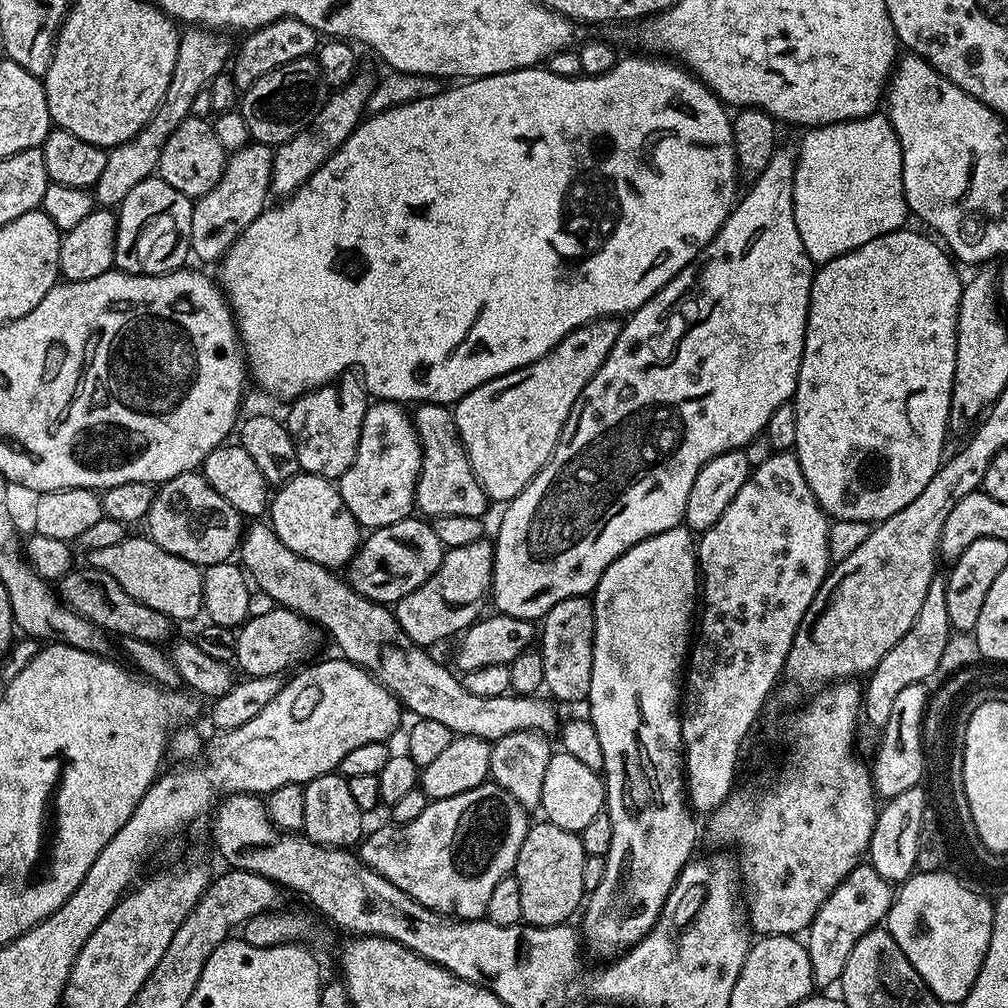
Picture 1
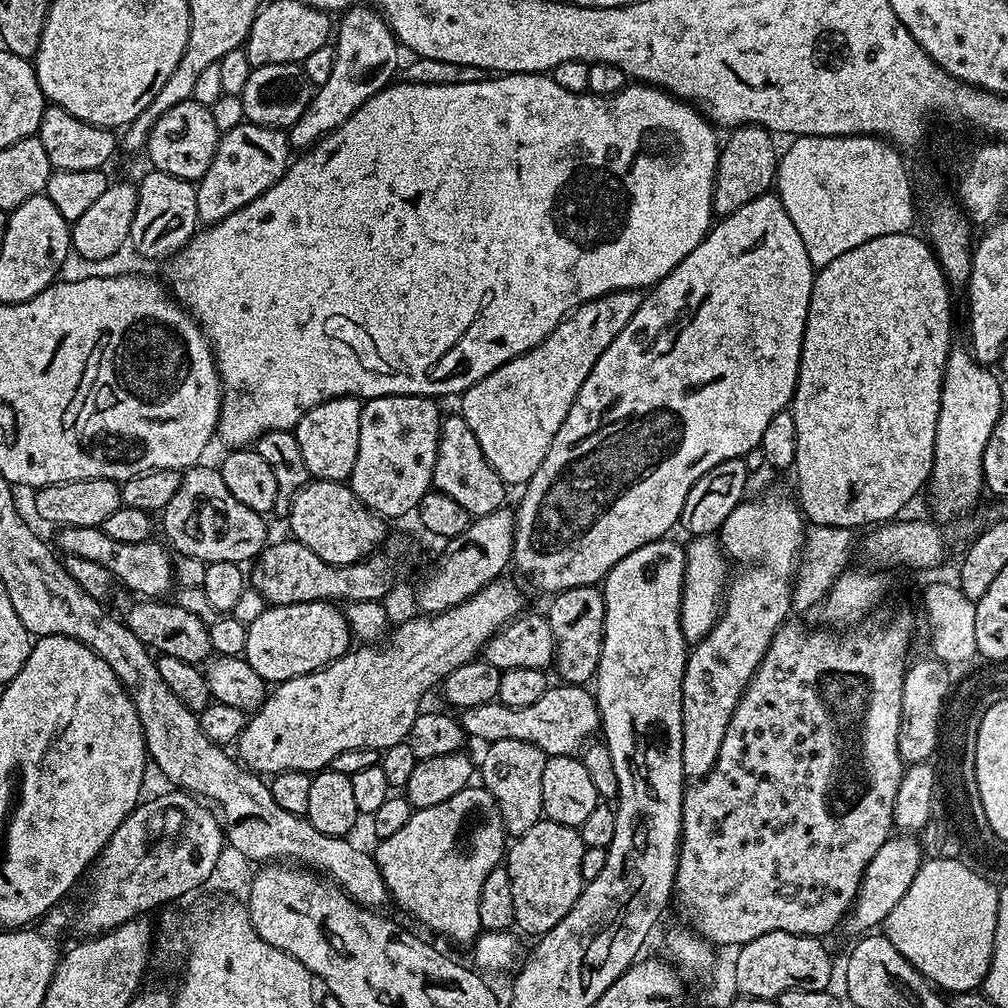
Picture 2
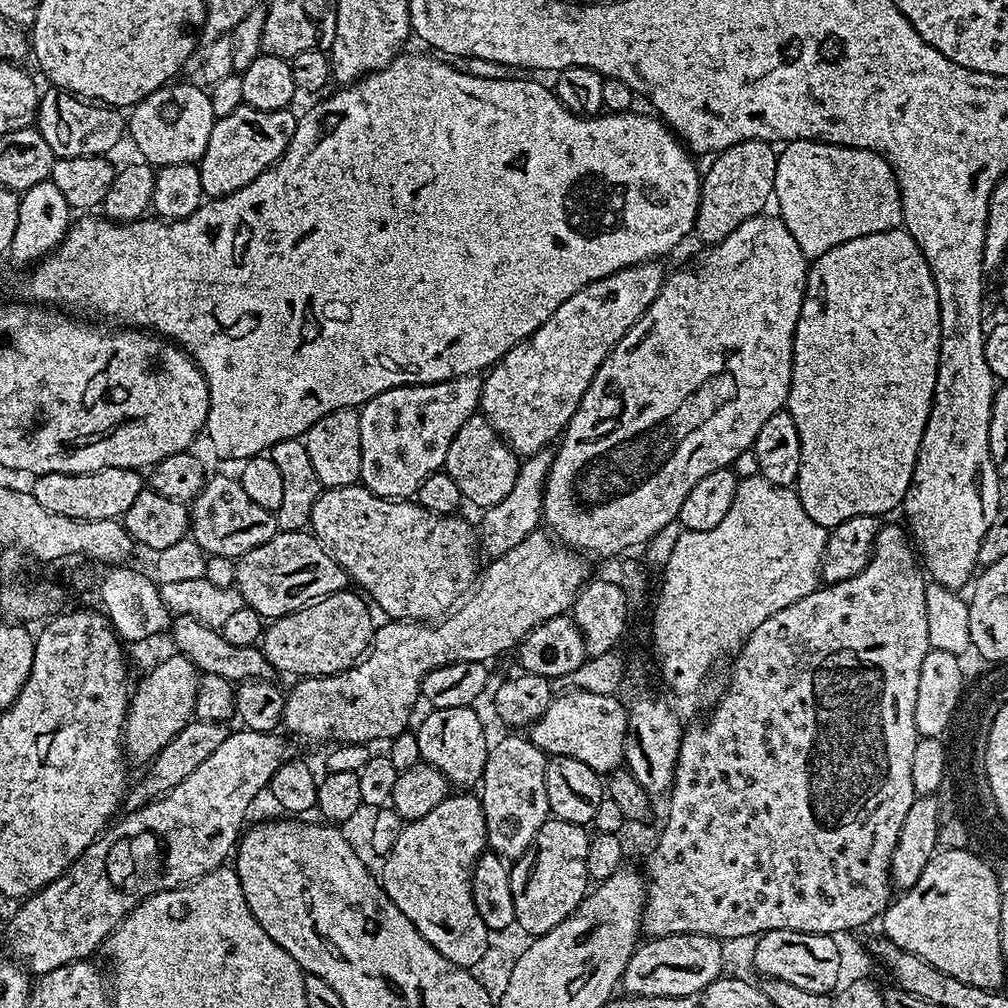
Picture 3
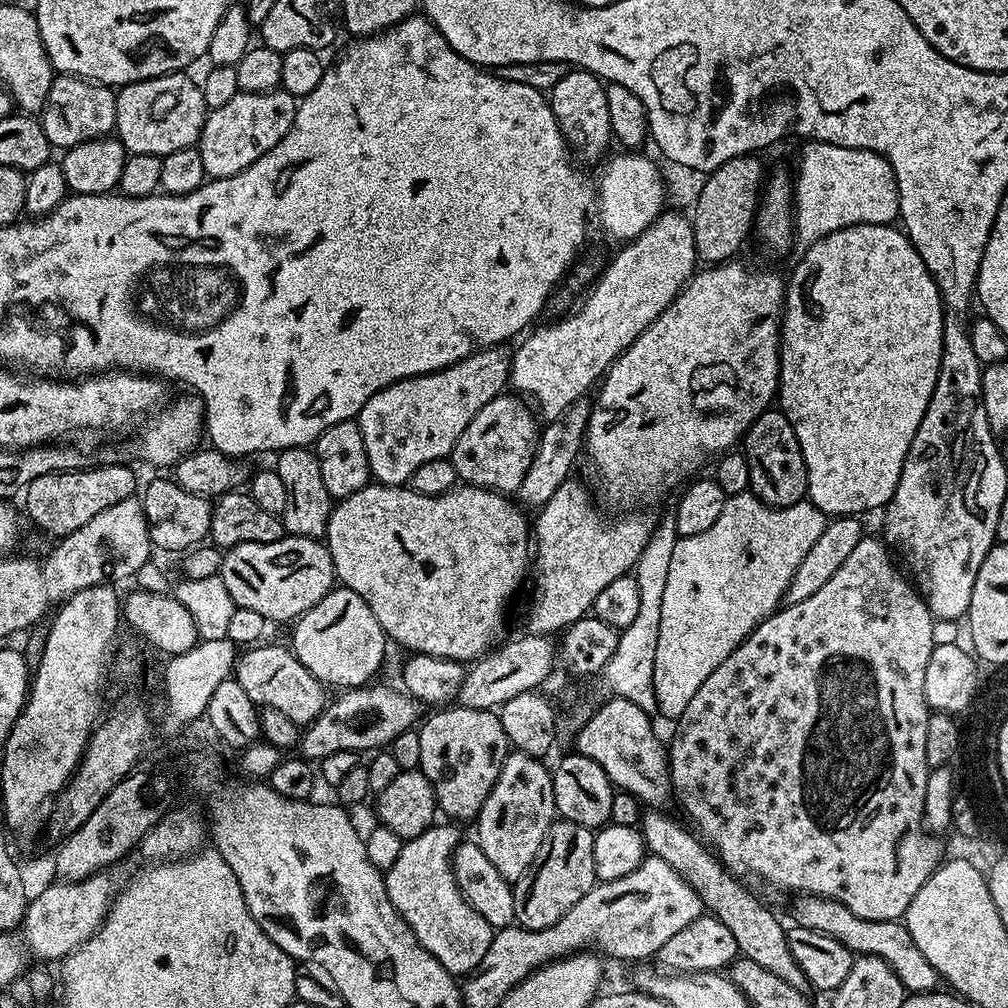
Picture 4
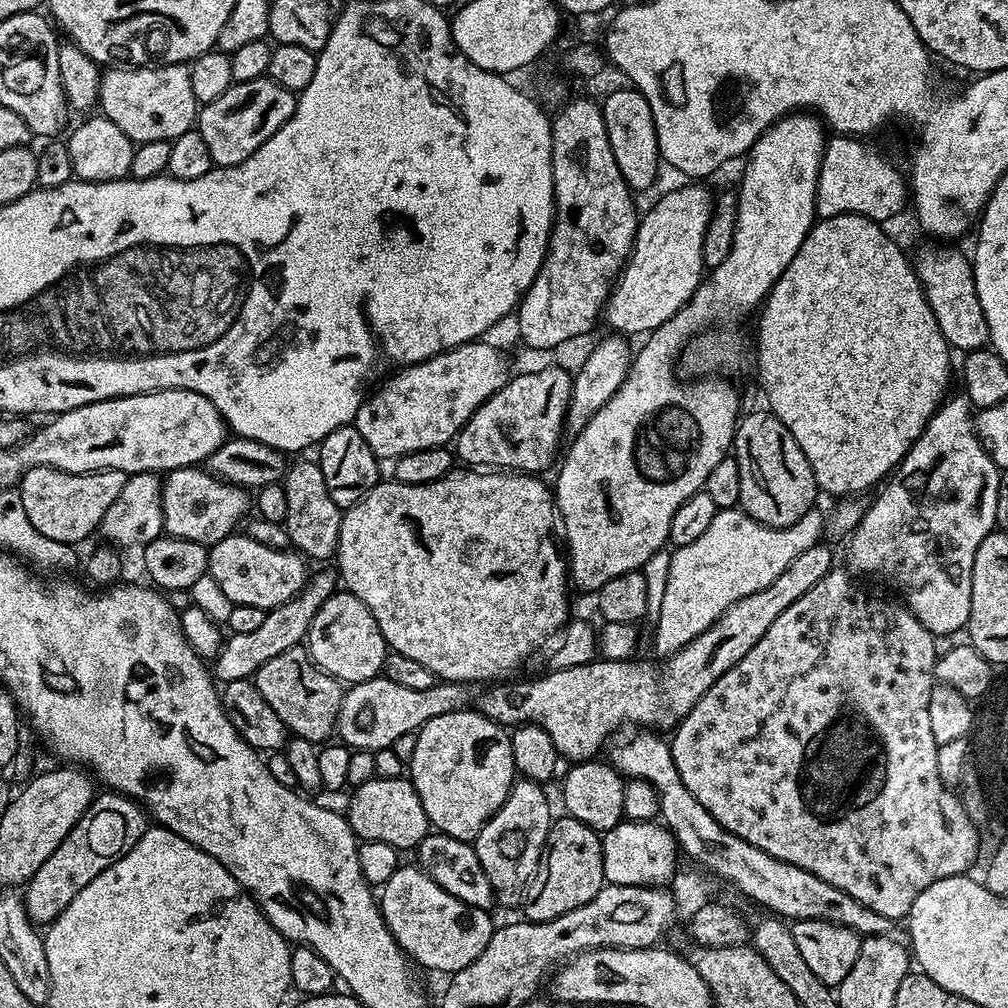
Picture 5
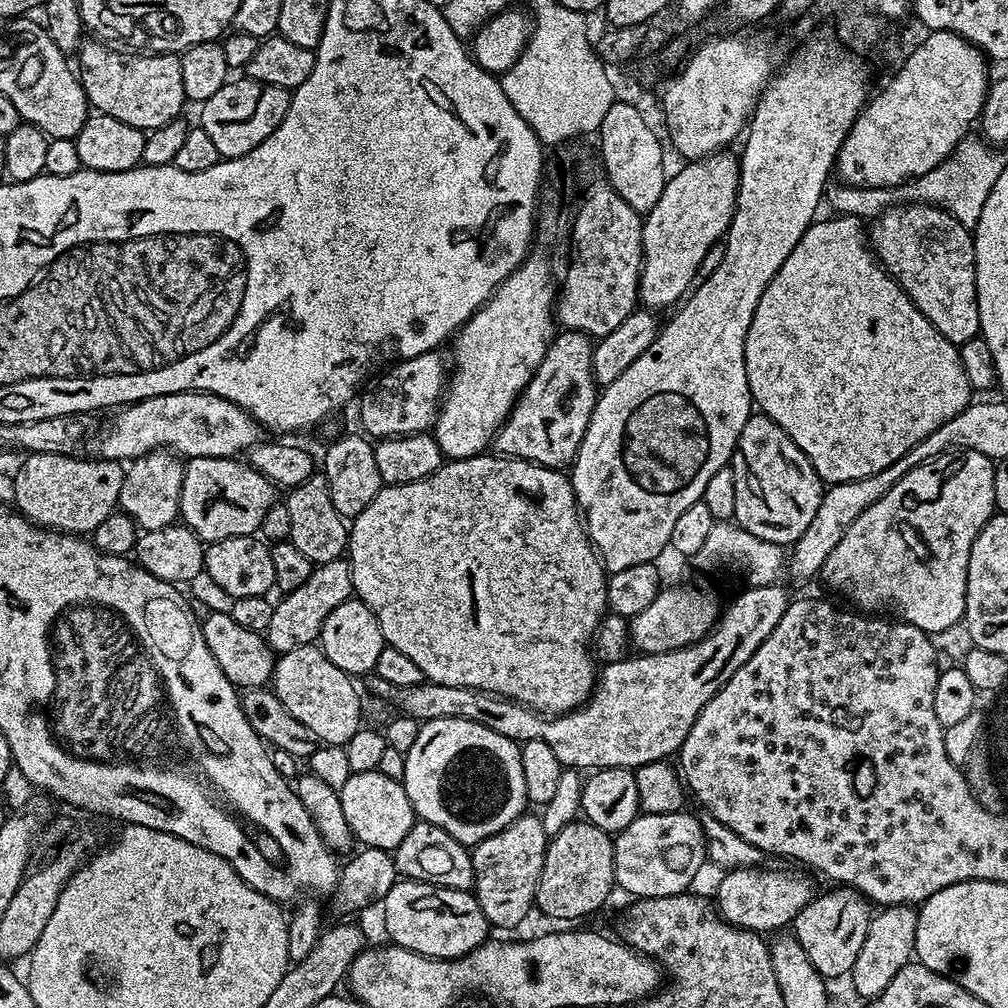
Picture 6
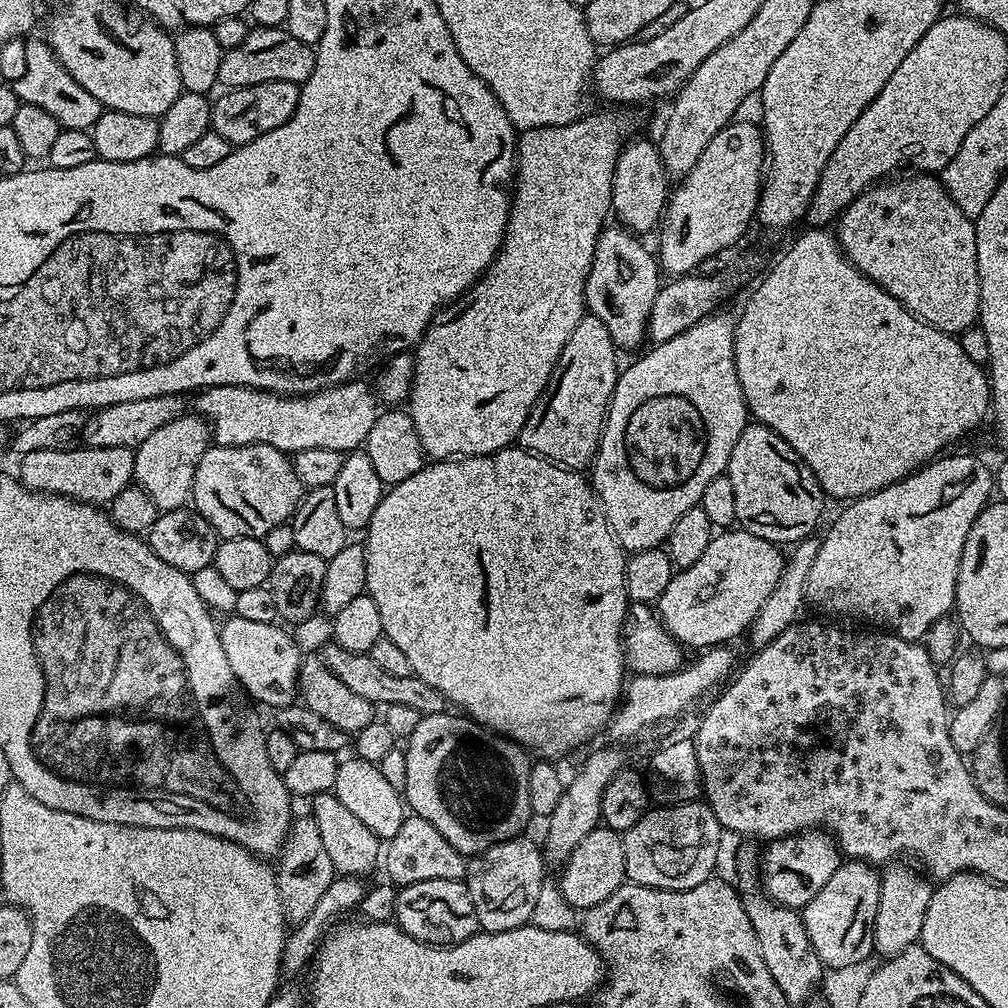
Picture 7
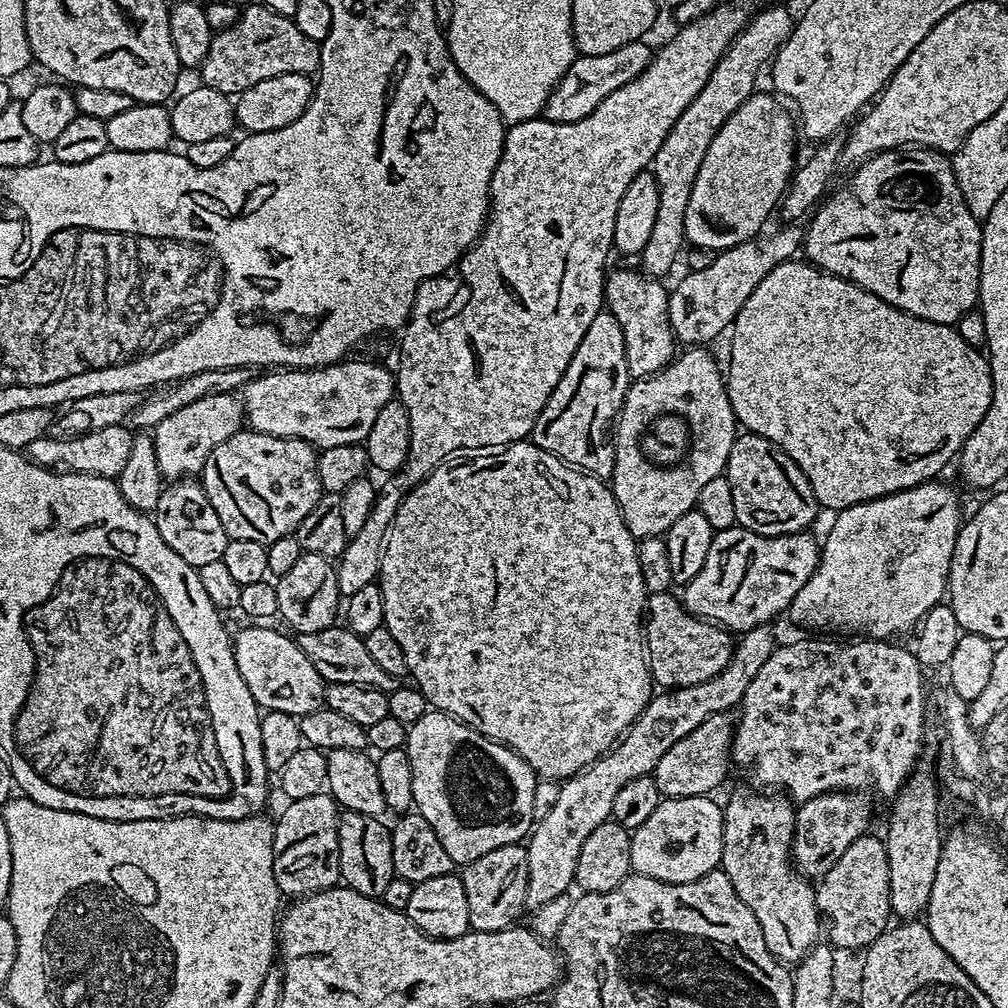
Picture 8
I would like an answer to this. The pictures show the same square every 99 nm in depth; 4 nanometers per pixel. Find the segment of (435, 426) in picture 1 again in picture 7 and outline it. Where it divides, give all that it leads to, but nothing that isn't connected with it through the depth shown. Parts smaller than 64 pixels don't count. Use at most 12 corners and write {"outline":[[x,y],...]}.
{"outline":[[583,316],[519,447],[562,468],[596,457],[617,347]]}

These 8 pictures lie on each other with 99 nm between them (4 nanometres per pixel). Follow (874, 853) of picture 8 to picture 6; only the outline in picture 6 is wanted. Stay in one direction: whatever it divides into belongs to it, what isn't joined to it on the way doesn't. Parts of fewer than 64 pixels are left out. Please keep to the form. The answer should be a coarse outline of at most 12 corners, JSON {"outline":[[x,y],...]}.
{"outline":[[843,886],[790,925],[825,978],[851,973],[874,915]]}

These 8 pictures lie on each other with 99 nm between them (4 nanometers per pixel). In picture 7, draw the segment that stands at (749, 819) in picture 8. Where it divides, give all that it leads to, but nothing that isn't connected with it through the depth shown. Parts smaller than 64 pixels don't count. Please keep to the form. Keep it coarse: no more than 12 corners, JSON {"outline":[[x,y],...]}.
{"outline":[[757,849],[737,854],[738,891],[762,962],[790,1006],[826,971],[803,915],[762,891]]}

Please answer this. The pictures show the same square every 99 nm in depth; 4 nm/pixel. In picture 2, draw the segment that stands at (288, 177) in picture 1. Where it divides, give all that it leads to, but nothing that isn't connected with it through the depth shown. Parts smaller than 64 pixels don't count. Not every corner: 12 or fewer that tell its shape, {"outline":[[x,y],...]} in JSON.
{"outline":[[374,8],[341,15],[333,73],[287,131],[304,150],[387,87],[400,46]]}

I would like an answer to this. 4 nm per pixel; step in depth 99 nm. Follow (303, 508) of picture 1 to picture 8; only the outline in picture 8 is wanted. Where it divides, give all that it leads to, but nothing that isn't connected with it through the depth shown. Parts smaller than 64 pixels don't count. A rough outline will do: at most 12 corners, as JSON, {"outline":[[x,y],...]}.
{"outline":[[527,439],[398,506],[384,627],[537,777],[654,695],[638,540]]}

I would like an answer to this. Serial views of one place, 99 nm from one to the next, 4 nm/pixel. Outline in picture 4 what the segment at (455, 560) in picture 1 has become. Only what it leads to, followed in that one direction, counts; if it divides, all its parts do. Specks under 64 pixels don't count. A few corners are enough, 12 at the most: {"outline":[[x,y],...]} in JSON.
{"outline":[[576,400],[539,429],[521,505],[543,508],[573,475],[591,413]]}

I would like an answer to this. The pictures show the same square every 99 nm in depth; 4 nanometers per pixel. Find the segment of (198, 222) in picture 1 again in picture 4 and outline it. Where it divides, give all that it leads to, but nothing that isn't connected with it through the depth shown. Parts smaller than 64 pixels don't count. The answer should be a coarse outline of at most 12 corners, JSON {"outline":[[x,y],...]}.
{"outline":[[289,92],[236,93],[204,119],[205,177],[246,170],[296,122]]}

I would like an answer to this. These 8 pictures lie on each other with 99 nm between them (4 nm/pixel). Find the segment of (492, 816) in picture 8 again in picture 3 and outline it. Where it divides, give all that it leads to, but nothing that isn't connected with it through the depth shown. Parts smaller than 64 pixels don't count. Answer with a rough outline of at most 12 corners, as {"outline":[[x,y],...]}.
{"outline":[[475,707],[437,708],[415,729],[449,785],[484,779],[490,739]]}

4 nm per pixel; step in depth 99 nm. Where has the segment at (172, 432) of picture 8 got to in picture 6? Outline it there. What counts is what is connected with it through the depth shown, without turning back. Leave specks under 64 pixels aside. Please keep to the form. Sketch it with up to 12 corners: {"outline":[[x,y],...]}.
{"outline":[[167,450],[127,465],[119,511],[149,532],[177,523],[185,461]]}

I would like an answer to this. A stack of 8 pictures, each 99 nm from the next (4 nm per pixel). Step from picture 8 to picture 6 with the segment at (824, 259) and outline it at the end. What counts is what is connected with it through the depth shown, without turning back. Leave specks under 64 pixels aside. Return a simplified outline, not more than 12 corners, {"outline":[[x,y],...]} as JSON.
{"outline":[[897,204],[870,247],[951,344],[980,335],[976,242],[930,204]]}

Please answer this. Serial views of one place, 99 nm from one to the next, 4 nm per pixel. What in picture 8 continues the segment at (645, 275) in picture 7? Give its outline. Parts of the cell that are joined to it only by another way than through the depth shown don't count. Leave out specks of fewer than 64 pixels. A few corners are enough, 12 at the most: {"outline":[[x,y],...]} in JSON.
{"outline":[[643,271],[607,273],[604,302],[622,326],[628,375],[672,363],[669,289]]}

